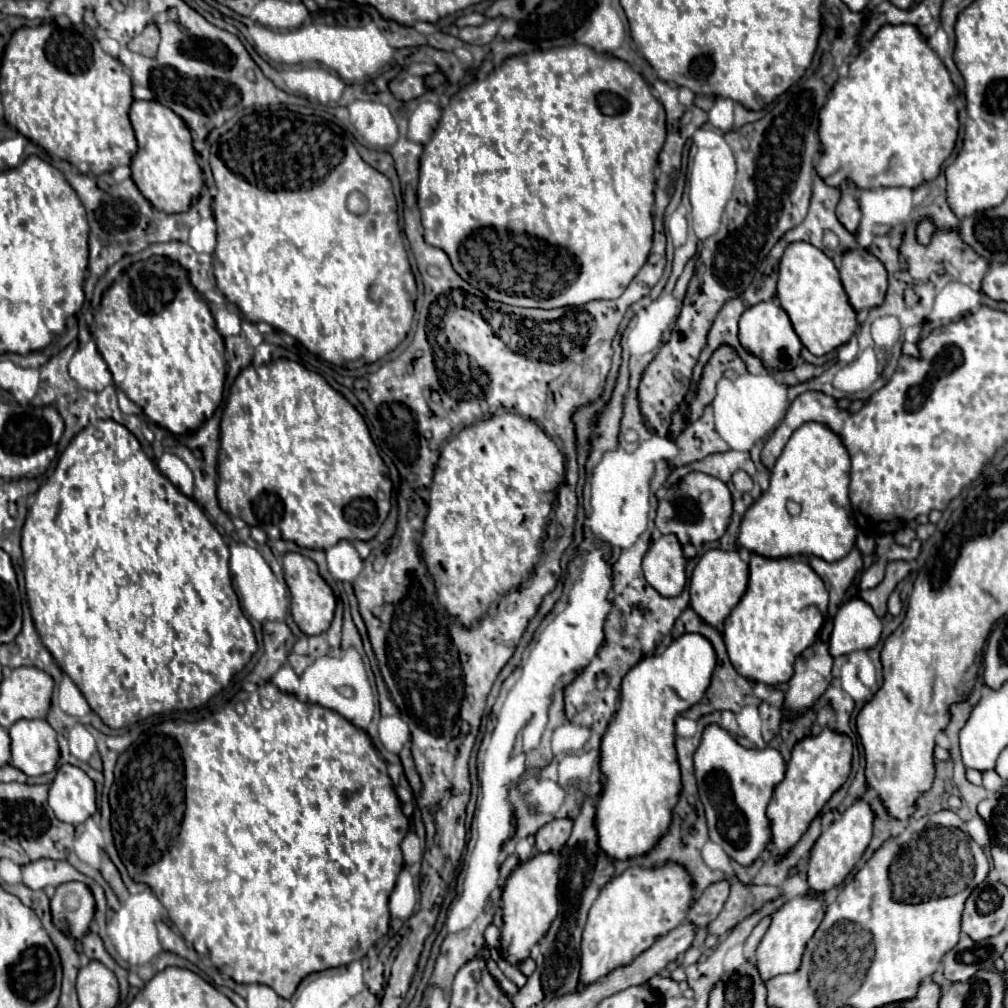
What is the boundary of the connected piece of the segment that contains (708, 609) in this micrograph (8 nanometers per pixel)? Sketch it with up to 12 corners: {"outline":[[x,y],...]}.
{"outline":[[706,550],[690,578],[690,606],[714,628],[740,602],[748,562]]}

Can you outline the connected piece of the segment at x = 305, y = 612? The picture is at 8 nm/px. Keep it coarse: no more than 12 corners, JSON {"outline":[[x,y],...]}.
{"outline":[[286,552],[290,612],[308,636],[330,628],[332,588],[316,562]]}

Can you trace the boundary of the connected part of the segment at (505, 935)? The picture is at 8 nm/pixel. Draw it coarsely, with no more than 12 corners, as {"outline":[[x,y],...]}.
{"outline":[[558,854],[502,892],[500,956],[518,966],[558,916]]}

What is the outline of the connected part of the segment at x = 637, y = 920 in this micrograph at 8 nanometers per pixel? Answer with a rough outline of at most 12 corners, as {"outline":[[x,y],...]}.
{"outline":[[678,862],[632,866],[594,900],[580,984],[630,964],[686,920]]}

